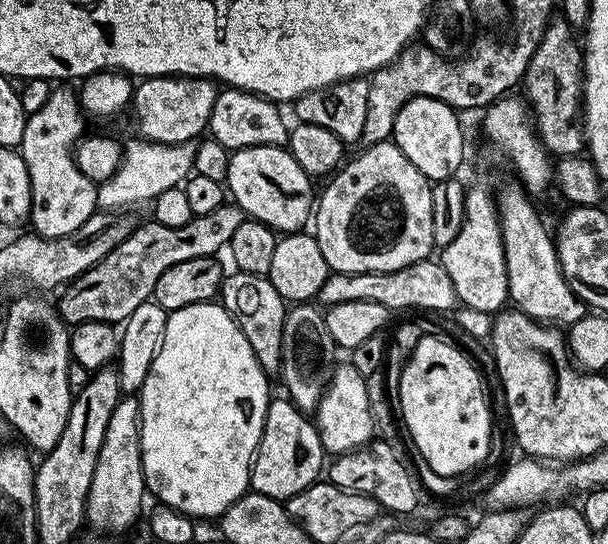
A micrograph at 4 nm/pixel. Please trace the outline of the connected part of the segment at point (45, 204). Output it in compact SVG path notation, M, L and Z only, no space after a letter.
M52 87L51 93L49 94L49 99L45 102L45 106L43 106L41 110L32 112L27 116L27 125L25 126L25 130L21 134L21 142L19 143L17 149L19 155L22 156L23 161L25 162L25 166L29 170L29 186L31 187L31 214L29 217L29 224L32 224L32 226L35 227L32 228L34 235L44 236L45 238L49 238L50 240L56 240L57 238L61 238L62 236L73 235L73 233L76 232L82 226L82 224L84 224L84 222L86 222L86 220L96 212L97 205L99 204L99 189L97 185L95 185L89 178L85 178L85 174L81 174L81 170L79 169L77 162L75 161L75 145L78 144L85 135L85 129L83 129L83 120L85 121L85 116L80 109L78 95L76 95L74 91L70 92L70 90L67 88L70 87Z

